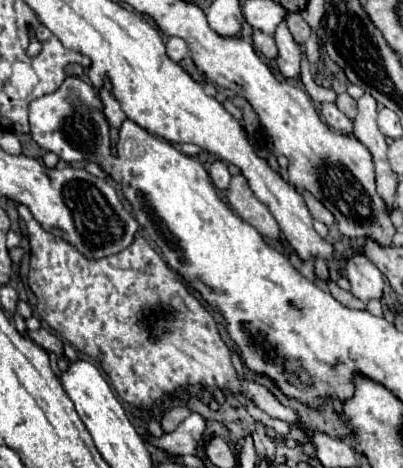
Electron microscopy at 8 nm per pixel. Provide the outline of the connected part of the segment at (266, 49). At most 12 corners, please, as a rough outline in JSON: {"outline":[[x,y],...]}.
{"outline":[[254,30],[254,50],[266,58],[276,58],[274,38]]}

